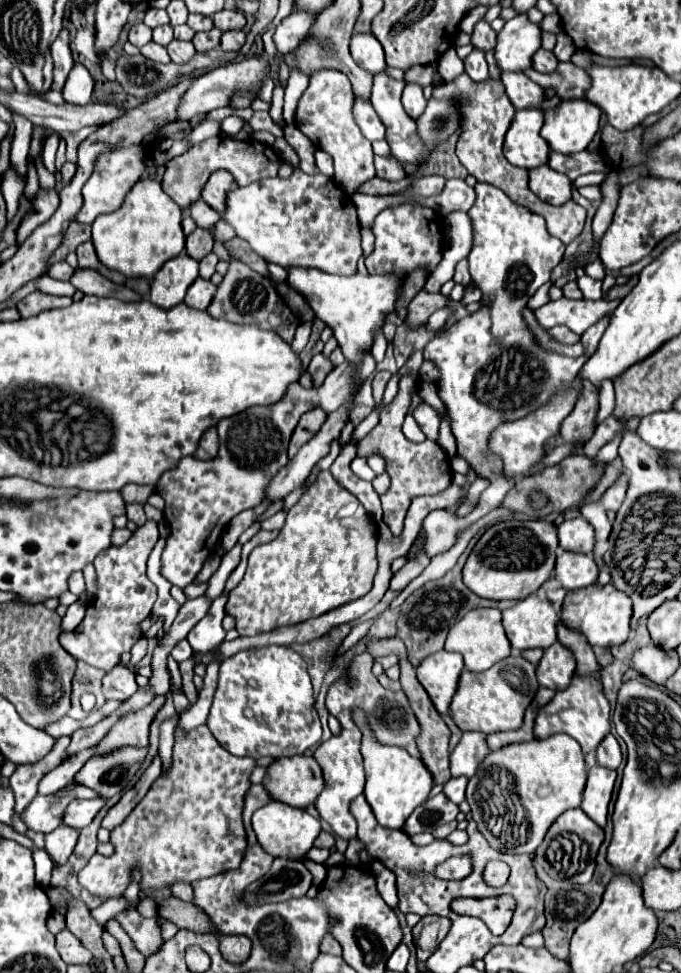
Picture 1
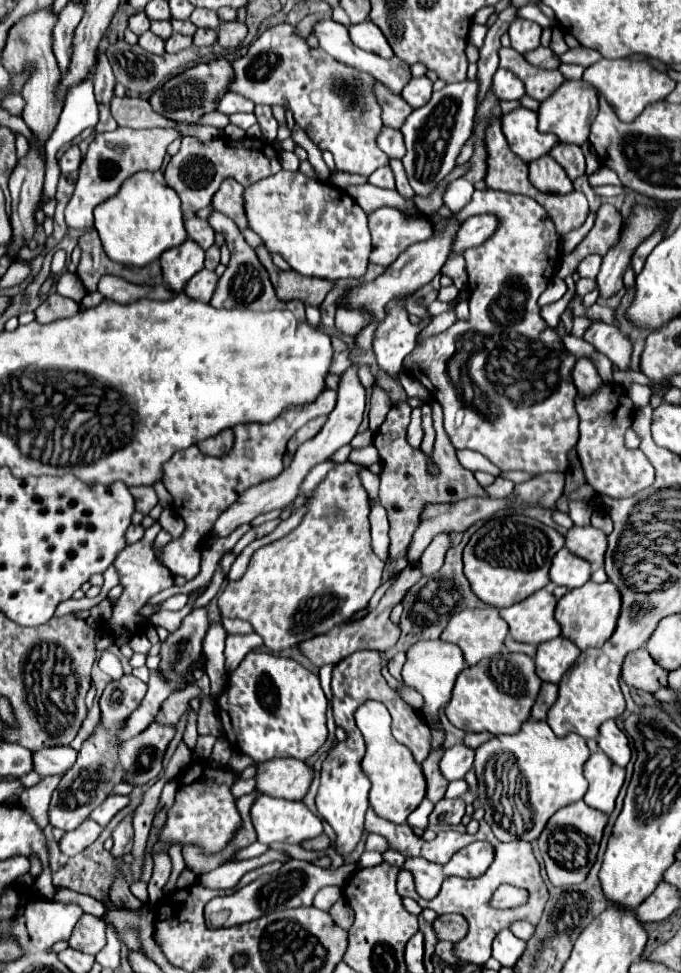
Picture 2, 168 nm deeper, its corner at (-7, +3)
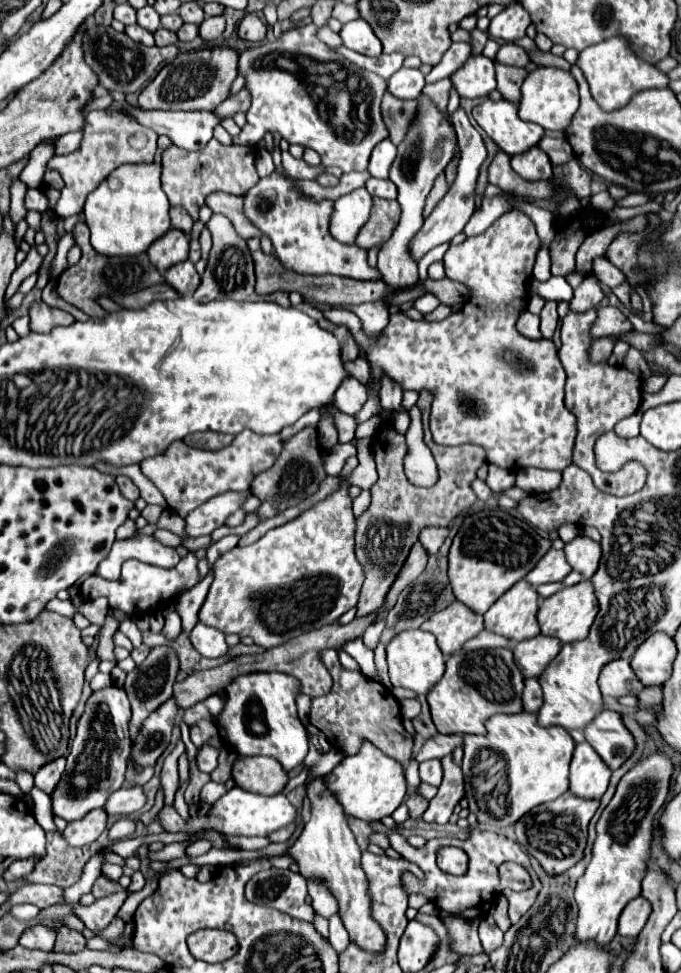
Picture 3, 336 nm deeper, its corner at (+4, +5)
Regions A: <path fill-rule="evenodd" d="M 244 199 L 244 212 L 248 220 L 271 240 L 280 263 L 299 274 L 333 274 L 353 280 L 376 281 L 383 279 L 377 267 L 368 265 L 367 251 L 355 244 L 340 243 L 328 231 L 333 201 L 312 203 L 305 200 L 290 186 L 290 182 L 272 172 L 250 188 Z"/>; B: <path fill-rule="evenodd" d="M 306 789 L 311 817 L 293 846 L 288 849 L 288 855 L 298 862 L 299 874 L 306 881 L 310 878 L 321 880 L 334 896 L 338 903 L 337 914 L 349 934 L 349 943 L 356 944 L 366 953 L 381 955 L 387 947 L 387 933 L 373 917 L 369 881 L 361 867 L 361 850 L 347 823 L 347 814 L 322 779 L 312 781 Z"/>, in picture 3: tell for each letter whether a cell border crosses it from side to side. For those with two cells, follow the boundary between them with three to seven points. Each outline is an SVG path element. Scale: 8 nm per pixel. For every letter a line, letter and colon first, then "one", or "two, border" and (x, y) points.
A: one
B: one

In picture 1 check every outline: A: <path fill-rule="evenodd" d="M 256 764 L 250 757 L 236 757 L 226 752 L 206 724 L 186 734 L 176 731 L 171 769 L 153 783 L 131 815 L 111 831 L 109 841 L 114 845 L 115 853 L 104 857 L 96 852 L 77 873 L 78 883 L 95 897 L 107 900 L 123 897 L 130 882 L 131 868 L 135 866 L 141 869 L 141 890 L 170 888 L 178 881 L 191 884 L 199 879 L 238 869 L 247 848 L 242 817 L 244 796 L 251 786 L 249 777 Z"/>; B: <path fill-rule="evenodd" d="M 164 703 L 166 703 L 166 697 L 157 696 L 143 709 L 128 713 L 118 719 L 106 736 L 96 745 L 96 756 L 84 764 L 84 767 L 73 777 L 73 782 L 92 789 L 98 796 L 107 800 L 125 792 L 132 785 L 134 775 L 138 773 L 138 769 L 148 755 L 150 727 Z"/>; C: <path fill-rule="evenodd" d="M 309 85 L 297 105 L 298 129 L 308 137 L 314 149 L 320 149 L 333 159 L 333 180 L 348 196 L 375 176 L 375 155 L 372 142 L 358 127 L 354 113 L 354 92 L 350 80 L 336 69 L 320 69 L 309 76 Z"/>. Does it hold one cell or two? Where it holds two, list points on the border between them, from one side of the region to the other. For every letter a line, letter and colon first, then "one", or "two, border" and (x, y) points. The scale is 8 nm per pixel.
A: one
B: two, border (146, 746), (126, 745), (97, 754)
C: one

